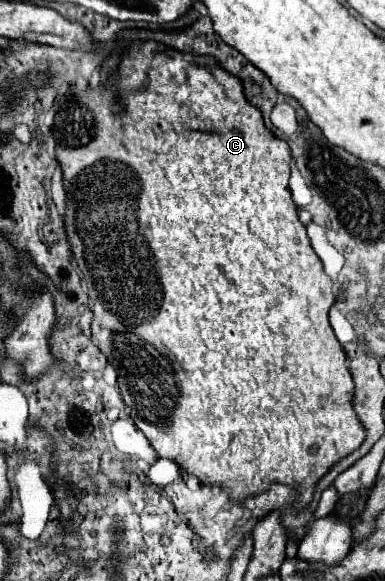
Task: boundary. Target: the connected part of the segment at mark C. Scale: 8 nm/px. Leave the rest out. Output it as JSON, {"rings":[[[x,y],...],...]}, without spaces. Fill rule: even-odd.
{"rings":[[[156,41],[134,43],[132,51],[120,65],[120,71],[114,75],[110,89],[84,87],[84,93],[78,97],[66,95],[60,101],[54,119],[54,139],[56,157],[62,163],[64,173],[68,207],[66,231],[78,267],[86,277],[88,295],[94,303],[92,335],[118,373],[120,393],[136,427],[146,435],[158,457],[178,463],[184,473],[194,475],[202,485],[218,485],[230,499],[254,497],[268,491],[272,483],[284,483],[302,491],[296,509],[302,511],[308,507],[316,483],[340,459],[362,445],[366,429],[352,407],[354,381],[346,367],[346,353],[328,321],[328,311],[336,301],[334,283],[324,273],[322,261],[310,245],[306,227],[298,221],[298,207],[294,205],[288,187],[292,159],[290,147],[266,129],[262,113],[248,103],[240,81],[230,73],[224,73],[212,57],[196,57],[176,49],[164,49],[164,45]],[[116,95],[124,105],[122,115],[112,113]]]}

